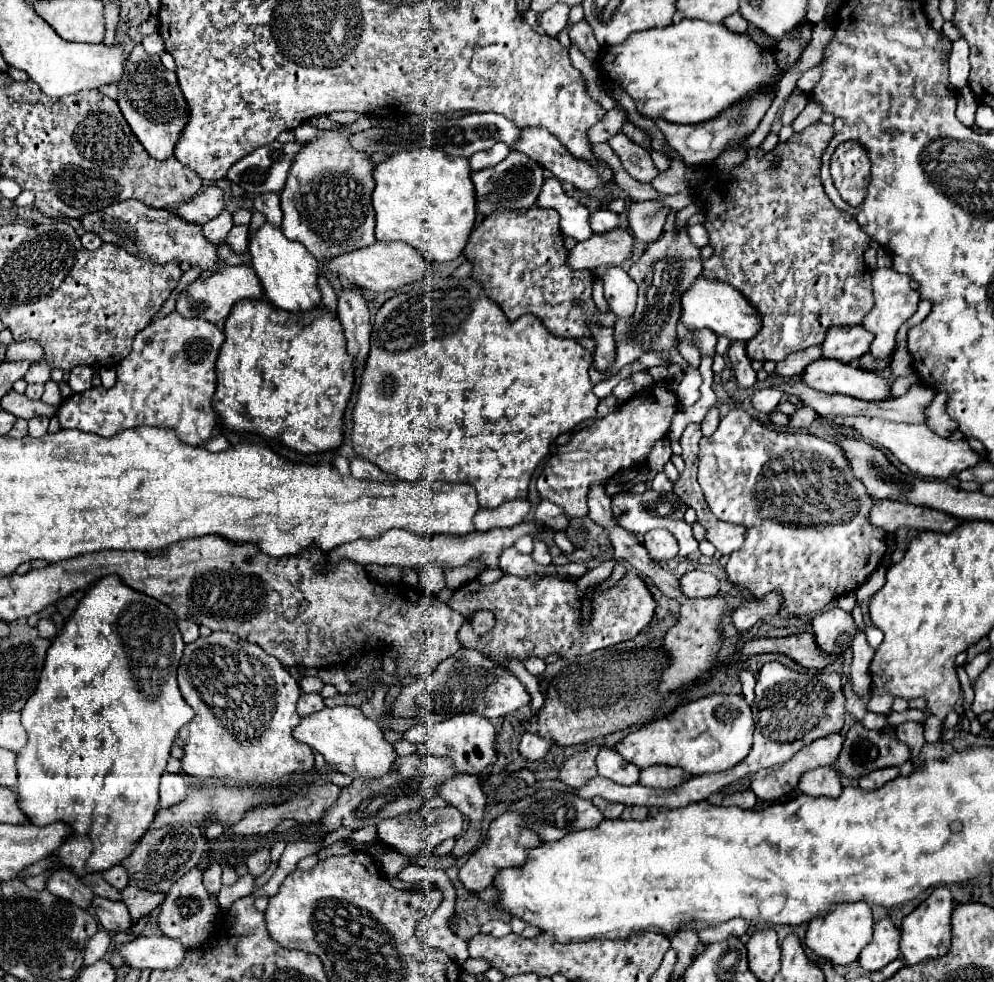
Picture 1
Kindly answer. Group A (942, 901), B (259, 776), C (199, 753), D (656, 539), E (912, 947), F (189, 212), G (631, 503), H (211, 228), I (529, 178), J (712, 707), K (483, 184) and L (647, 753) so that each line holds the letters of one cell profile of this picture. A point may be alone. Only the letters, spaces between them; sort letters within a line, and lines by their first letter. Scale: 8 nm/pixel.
A E
B C
D
F
G
H
I K
J L

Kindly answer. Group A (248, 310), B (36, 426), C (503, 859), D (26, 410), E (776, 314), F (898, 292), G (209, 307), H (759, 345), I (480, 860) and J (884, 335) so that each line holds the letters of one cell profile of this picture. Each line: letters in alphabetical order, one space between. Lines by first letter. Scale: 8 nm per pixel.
A
B
C I
D
E H
F J
G

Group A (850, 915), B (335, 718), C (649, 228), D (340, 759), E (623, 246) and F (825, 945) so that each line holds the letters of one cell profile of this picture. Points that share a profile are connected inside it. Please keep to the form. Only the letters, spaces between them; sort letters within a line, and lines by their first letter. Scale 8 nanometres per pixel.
A F
B D
C
E

